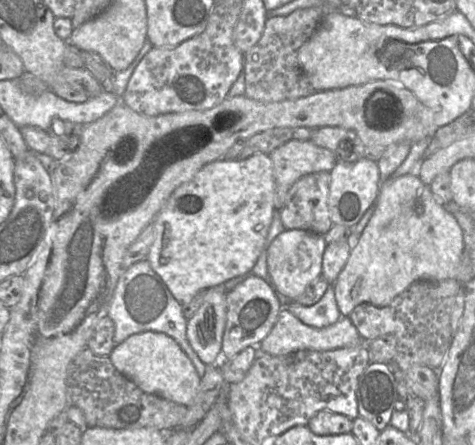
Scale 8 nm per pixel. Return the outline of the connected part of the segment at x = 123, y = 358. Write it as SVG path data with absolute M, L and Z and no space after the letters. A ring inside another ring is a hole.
M143 331L114 347L110 356L118 372L131 379L142 391L188 407L194 401L201 377L177 342L162 332Z

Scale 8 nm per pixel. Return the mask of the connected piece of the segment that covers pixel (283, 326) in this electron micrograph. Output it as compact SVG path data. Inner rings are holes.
M281 305L281 310L276 323L269 334L260 342L257 347L258 351L262 351L273 356L282 356L301 350L328 351L338 348L352 347L363 344L363 342L364 340L361 338L349 317L341 316L336 323L330 326L324 328L315 328L302 323L298 318L292 315L288 309L284 309L284 307Z

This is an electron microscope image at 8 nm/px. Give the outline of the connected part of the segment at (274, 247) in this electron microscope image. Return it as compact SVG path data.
M297 229L284 230L270 244L267 252L269 276L277 290L289 299L297 299L322 274L322 258L326 249L324 235Z

